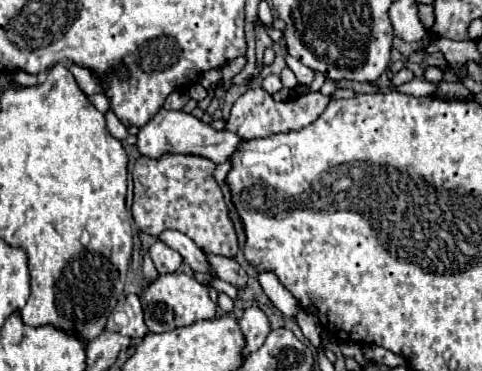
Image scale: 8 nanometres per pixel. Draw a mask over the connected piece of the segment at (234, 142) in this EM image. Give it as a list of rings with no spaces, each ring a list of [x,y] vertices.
[[[163,107],[149,123],[139,127],[137,133],[137,147],[141,155],[161,157],[163,153],[185,153],[185,155],[201,155],[215,163],[225,163],[239,149],[241,141],[243,139],[233,131],[217,131],[193,115],[187,115],[183,111],[165,111]]]

